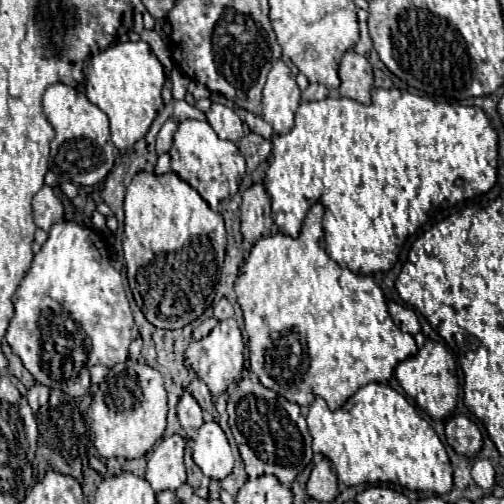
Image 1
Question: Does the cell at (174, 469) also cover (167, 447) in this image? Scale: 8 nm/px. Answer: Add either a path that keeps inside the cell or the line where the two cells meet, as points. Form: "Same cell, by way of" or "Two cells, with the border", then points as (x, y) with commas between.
Same cell, by way of (172, 458)

